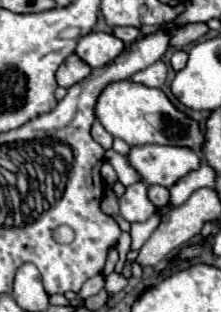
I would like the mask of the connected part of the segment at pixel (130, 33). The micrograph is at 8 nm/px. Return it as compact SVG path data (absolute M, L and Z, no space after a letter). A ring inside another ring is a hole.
M114 27L112 35L122 39L128 45L128 43L132 43L132 41L136 41L140 37L140 31L136 27Z

